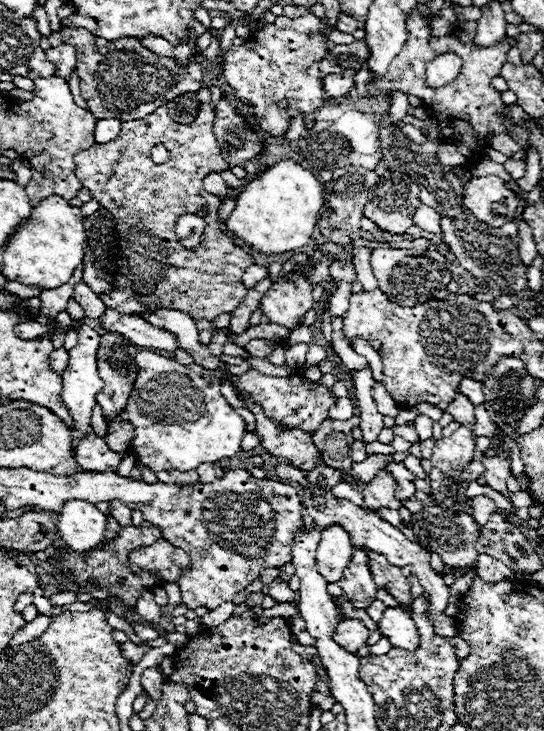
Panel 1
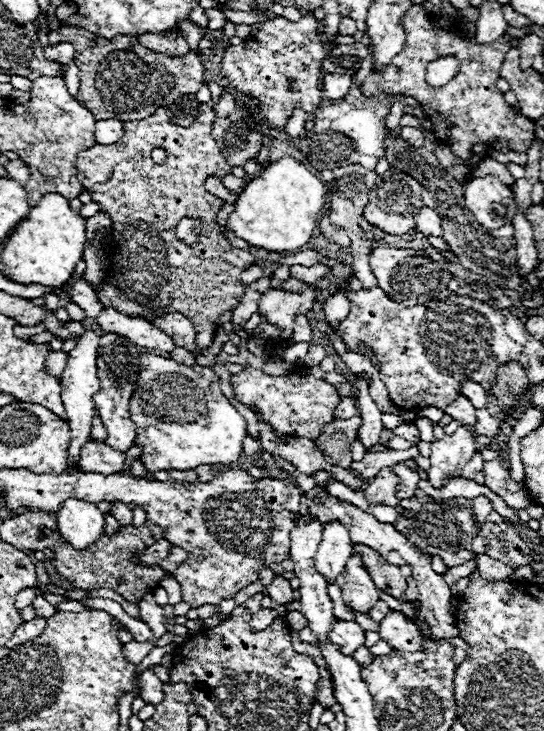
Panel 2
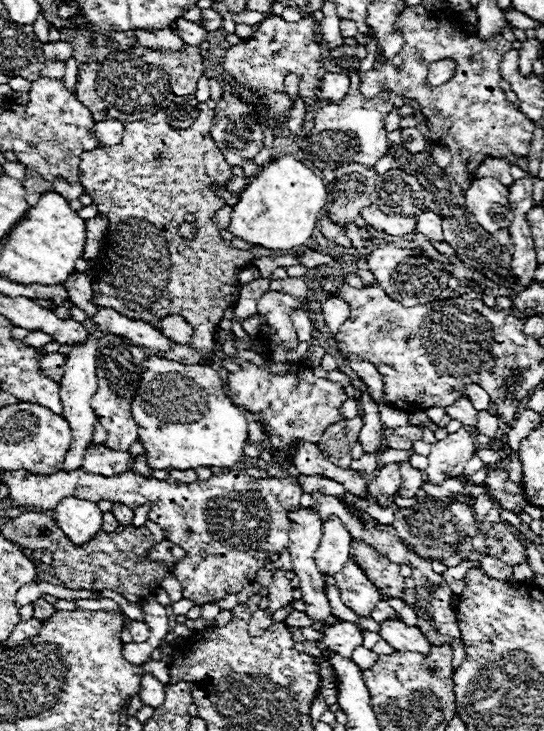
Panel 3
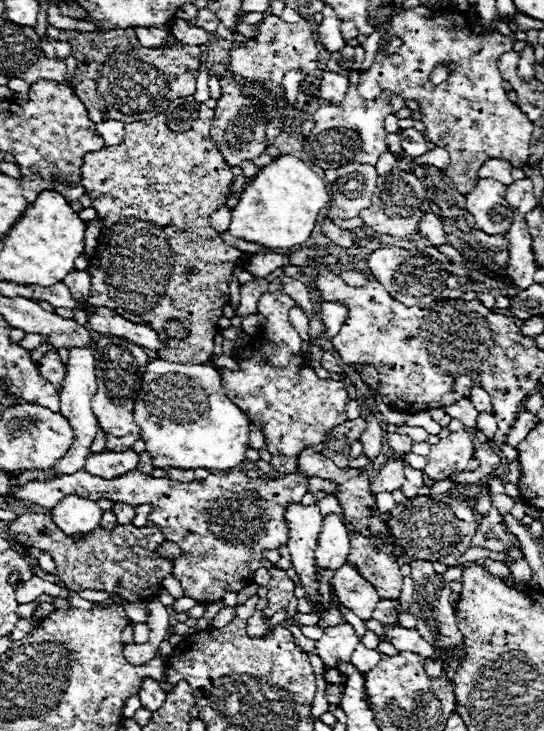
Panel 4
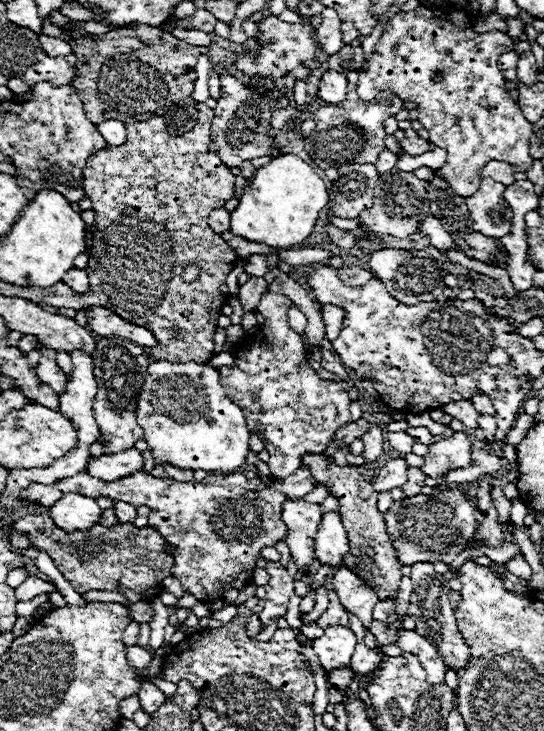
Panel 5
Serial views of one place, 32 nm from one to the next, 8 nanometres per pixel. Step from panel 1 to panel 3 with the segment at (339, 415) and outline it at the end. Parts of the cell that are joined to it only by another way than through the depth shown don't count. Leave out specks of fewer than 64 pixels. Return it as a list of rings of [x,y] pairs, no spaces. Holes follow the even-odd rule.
[[[348,398],[348,400],[344,402],[344,406],[342,406],[342,416],[344,416],[345,419],[351,419],[359,416],[359,404],[360,402],[358,402],[358,400]]]

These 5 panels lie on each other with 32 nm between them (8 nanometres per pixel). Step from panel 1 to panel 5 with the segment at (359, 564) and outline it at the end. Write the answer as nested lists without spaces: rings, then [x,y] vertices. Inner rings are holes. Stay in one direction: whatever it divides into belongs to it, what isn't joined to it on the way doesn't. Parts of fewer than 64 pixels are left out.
[[[342,566],[334,574],[334,588],[342,606],[354,616],[358,616],[364,628],[368,628],[372,622],[372,610],[378,602],[376,592],[368,584],[364,584],[364,580],[360,580],[354,572],[350,572],[346,566]]]

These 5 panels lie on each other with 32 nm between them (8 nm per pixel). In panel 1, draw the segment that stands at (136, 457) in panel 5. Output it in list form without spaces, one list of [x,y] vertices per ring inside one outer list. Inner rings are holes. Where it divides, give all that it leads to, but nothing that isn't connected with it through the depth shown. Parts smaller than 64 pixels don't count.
[[[90,428],[86,440],[82,440],[82,444],[78,446],[76,462],[88,472],[116,472],[122,456],[118,452],[112,452],[106,440],[98,438]]]

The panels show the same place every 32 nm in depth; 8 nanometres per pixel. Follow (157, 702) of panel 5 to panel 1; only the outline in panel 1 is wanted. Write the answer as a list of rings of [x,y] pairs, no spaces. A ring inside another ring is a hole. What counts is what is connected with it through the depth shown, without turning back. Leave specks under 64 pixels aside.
[[[156,666],[144,670],[140,684],[142,684],[144,694],[146,694],[148,698],[152,698],[152,700],[156,700],[156,702],[162,698],[162,684],[164,684],[164,680],[162,680],[162,676],[160,676],[160,672],[158,672]]]

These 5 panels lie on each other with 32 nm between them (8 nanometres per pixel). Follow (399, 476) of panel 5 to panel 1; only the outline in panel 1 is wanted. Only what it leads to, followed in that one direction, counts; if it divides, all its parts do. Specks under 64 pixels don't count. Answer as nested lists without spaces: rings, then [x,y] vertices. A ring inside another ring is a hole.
[[[380,470],[366,486],[362,486],[362,494],[364,494],[364,502],[370,510],[374,508],[394,508],[398,510],[402,506],[402,502],[398,502],[394,498],[394,488],[396,488],[396,478],[386,472]]]

